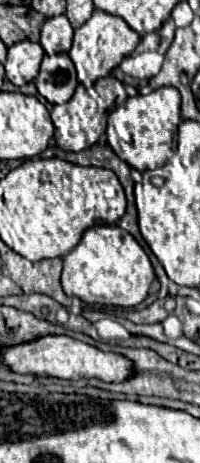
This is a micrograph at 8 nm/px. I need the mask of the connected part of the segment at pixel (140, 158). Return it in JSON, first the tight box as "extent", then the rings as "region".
{"extent":[107,88,181,172],"region":[[[157,88],[147,96],[127,98],[125,104],[113,108],[107,120],[107,142],[113,152],[127,162],[131,168],[145,172],[157,166],[163,166],[177,148],[177,126],[181,122],[179,116],[181,96],[175,88]]]}

